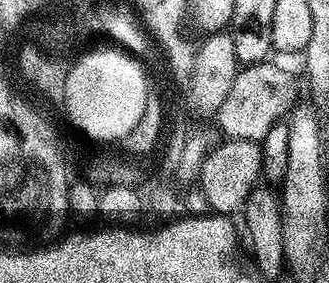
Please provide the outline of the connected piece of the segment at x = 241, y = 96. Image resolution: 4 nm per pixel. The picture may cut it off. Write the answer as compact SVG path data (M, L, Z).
M271 60L247 64L233 80L233 86L217 117L217 124L227 133L228 139L262 143L269 128L280 125L295 110L293 108L298 98L299 86L285 67L274 66Z

